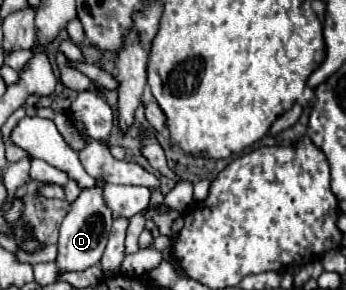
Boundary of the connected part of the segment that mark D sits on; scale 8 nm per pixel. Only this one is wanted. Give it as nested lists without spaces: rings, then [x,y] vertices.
[[[96,179],[94,187],[82,189],[60,225],[56,263],[62,271],[82,271],[100,263],[112,227],[112,213],[108,213],[108,205],[104,205],[104,183],[104,179]]]

